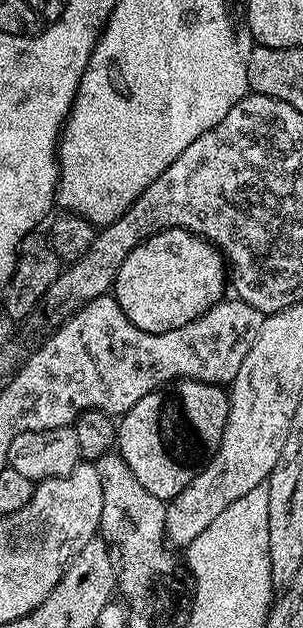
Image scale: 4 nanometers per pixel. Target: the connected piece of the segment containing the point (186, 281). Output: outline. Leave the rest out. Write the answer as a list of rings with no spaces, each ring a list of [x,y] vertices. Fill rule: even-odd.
[[[166,229],[147,237],[137,247],[133,247],[133,251],[129,251],[115,276],[113,295],[133,327],[150,333],[164,333],[185,327],[185,323],[205,315],[205,311],[224,300],[223,288],[226,290],[228,285],[229,269],[225,258],[206,237],[190,233],[187,229]]]

